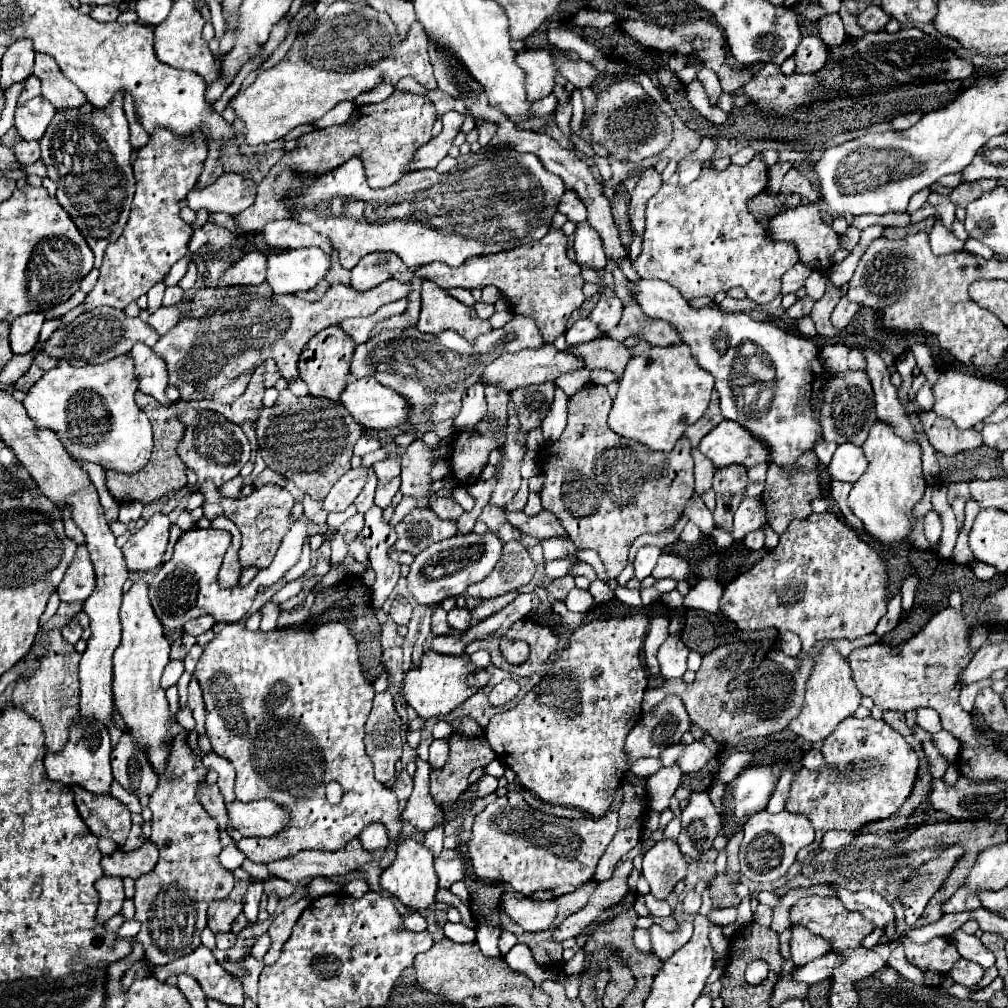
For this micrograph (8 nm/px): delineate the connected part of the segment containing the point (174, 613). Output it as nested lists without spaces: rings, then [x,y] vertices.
[[[190,528],[178,538],[172,558],[160,566],[150,584],[150,602],[164,626],[182,628],[188,620],[202,614],[210,614],[218,622],[238,622],[250,612],[250,606],[258,592],[256,580],[246,586],[234,588],[222,588],[218,584],[218,572],[230,540],[230,532],[214,528]]]

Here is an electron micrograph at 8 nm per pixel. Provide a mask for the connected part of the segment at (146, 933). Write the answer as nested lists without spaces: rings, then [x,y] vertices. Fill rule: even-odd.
[[[182,730],[174,738],[174,748],[168,764],[168,778],[162,778],[148,808],[152,810],[150,840],[160,850],[160,860],[154,872],[136,880],[136,920],[142,924],[136,940],[144,946],[146,960],[154,966],[164,966],[178,956],[188,956],[200,946],[200,932],[206,928],[206,910],[210,902],[224,900],[234,888],[234,876],[218,862],[222,850],[216,820],[204,810],[196,788],[208,768],[192,756],[186,744],[190,730]]]

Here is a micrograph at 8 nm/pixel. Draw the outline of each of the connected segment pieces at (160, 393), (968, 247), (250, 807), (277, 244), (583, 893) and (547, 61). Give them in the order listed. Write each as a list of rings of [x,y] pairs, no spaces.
[[[136,344],[132,348],[132,358],[136,362],[136,374],[140,376],[140,390],[144,394],[154,396],[162,406],[168,406],[168,398],[164,394],[168,386],[168,370],[166,362],[160,356],[154,356],[154,350],[146,344]]]
[[[976,239],[966,240],[964,244],[964,250],[980,255],[986,259],[991,259],[994,256],[994,252],[989,247]]]
[[[234,800],[226,804],[228,822],[242,836],[272,836],[286,826],[286,810],[272,800],[240,802]]]
[[[290,218],[290,220],[276,220],[266,224],[266,228],[262,230],[266,242],[272,248],[284,248],[284,250],[294,250],[294,248],[306,248],[306,246],[318,246],[318,248],[326,248],[330,246],[328,238],[314,232],[310,226],[300,224],[298,220]]]
[[[588,880],[586,884],[582,884],[582,886],[576,888],[574,892],[556,898],[556,904],[558,904],[558,916],[556,916],[556,920],[554,920],[552,926],[556,926],[557,928],[558,924],[564,921],[564,918],[568,918],[570,914],[578,912],[578,910],[588,902],[588,898],[592,896],[594,888],[596,888],[596,882],[594,882],[594,880]]]
[[[524,50],[516,54],[516,64],[526,72],[526,98],[536,102],[548,96],[558,74],[548,50]]]

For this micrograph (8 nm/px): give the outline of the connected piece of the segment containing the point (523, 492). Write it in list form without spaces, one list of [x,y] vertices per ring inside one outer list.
[[[523,479],[513,500],[508,505],[501,507],[501,509],[508,512],[522,511],[527,502],[528,495],[528,480]]]

